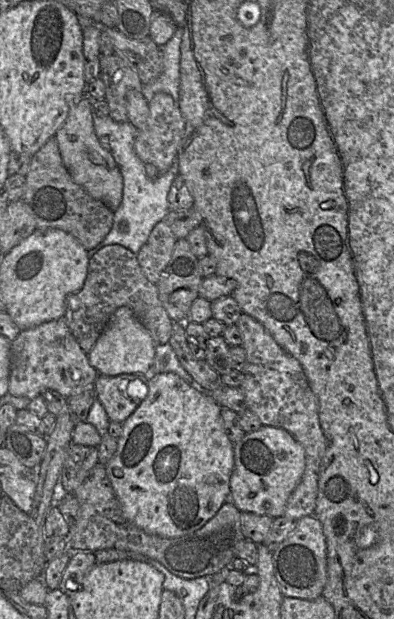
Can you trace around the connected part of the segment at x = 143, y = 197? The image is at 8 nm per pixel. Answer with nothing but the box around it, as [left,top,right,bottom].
[88,111,179,258]

